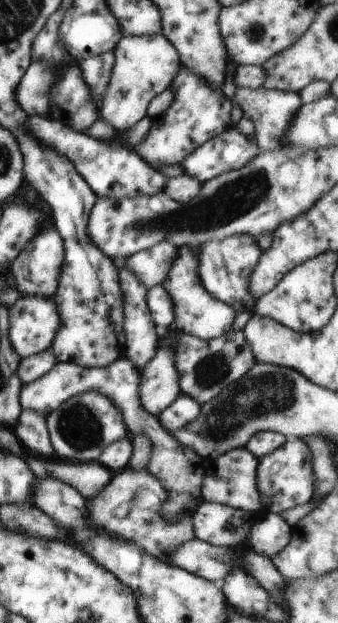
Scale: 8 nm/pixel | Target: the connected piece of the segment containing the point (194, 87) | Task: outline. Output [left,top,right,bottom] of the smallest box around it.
[132,65,232,169]

